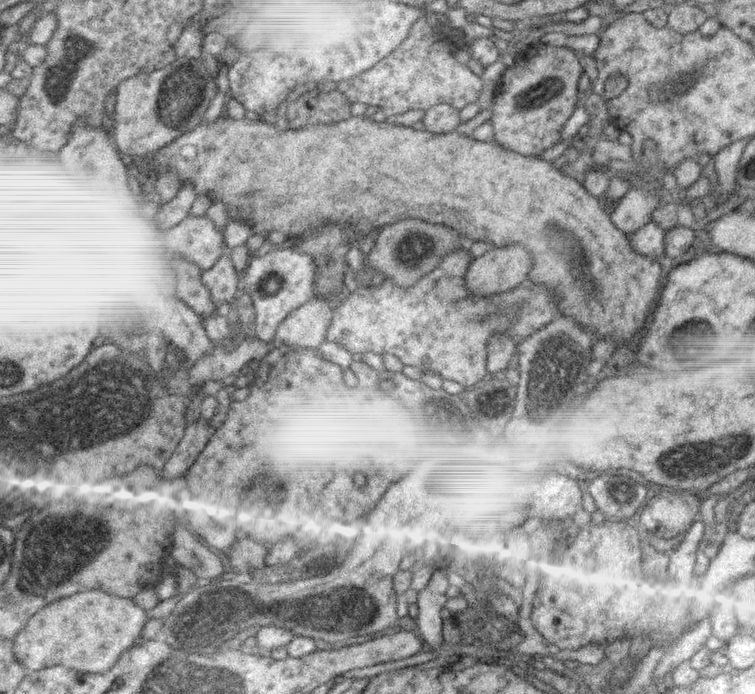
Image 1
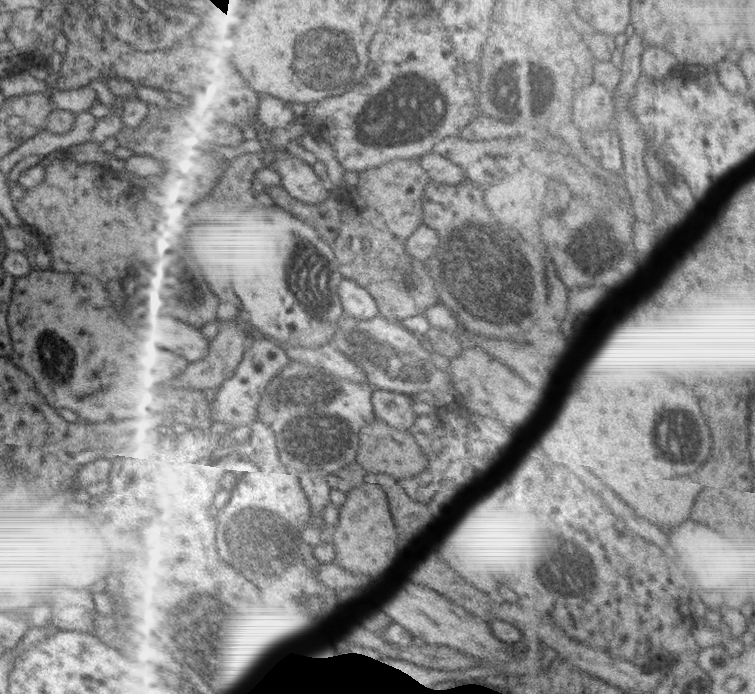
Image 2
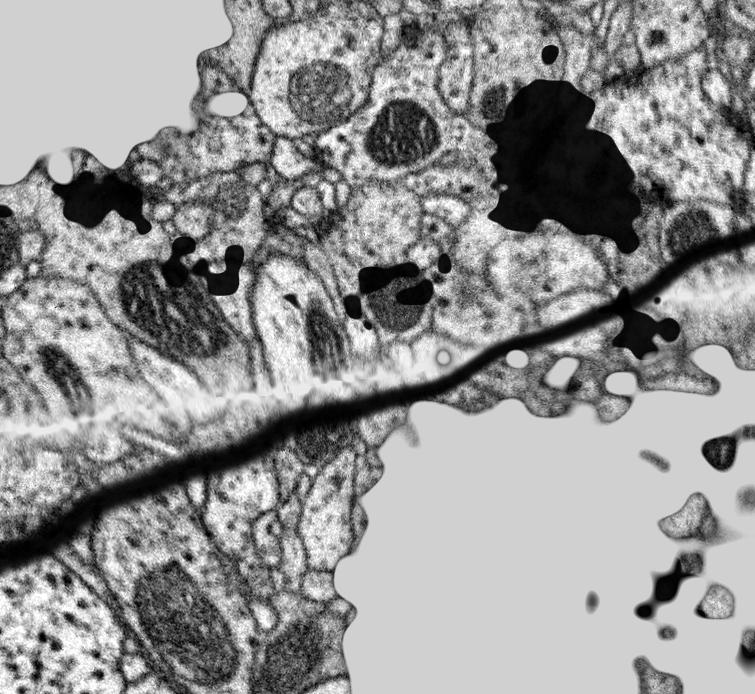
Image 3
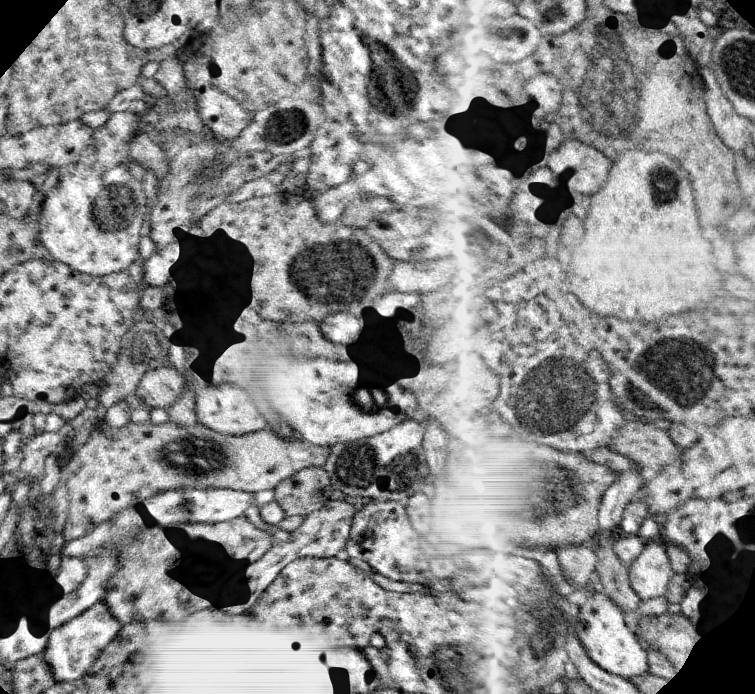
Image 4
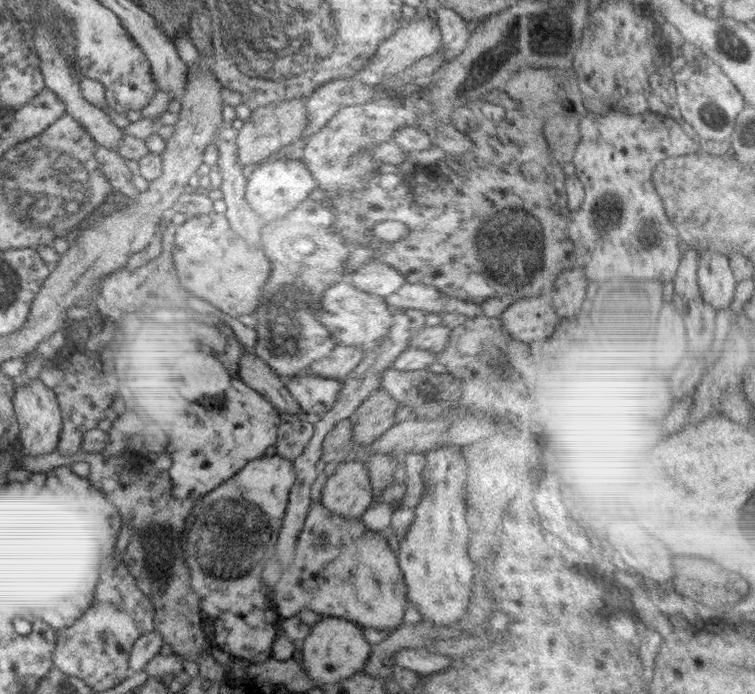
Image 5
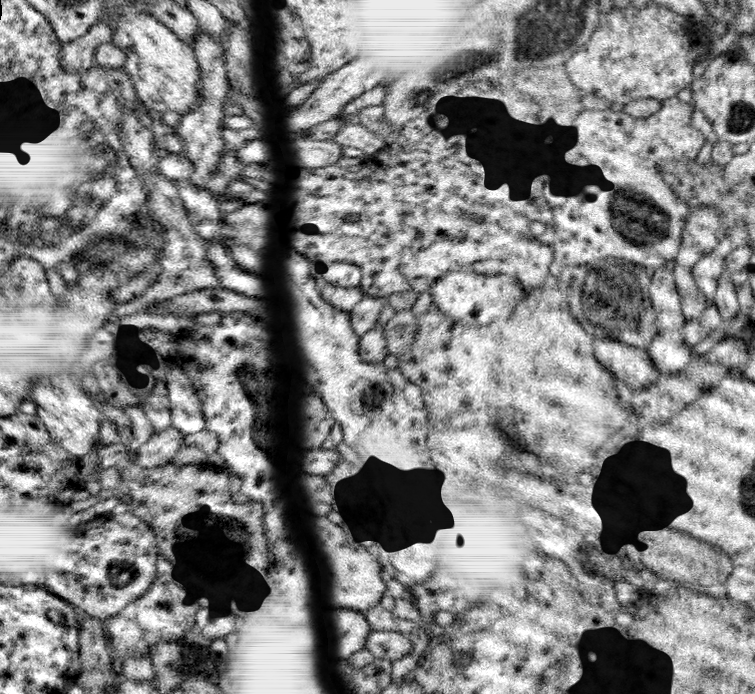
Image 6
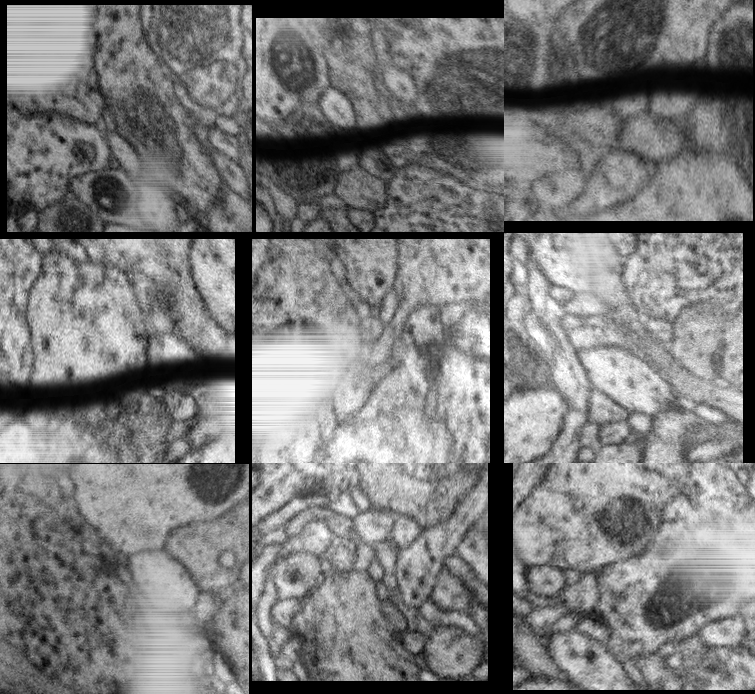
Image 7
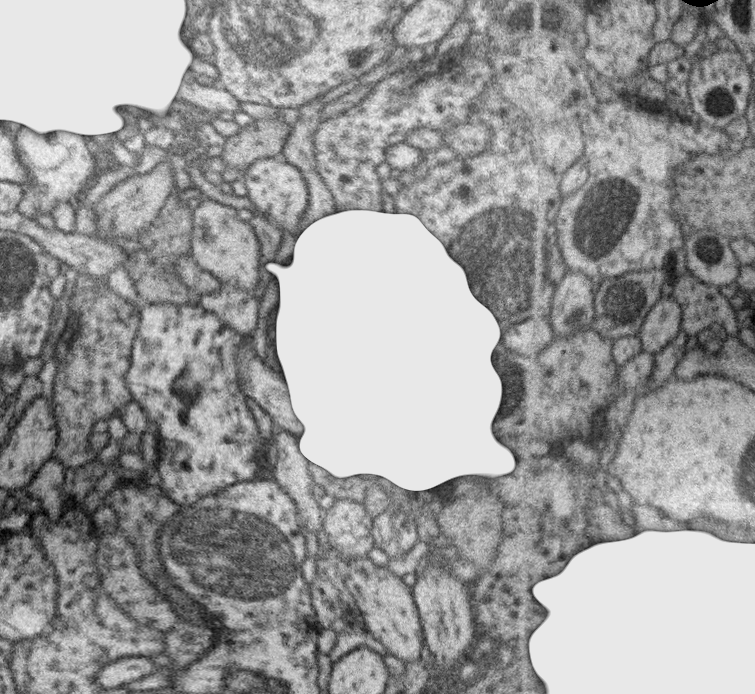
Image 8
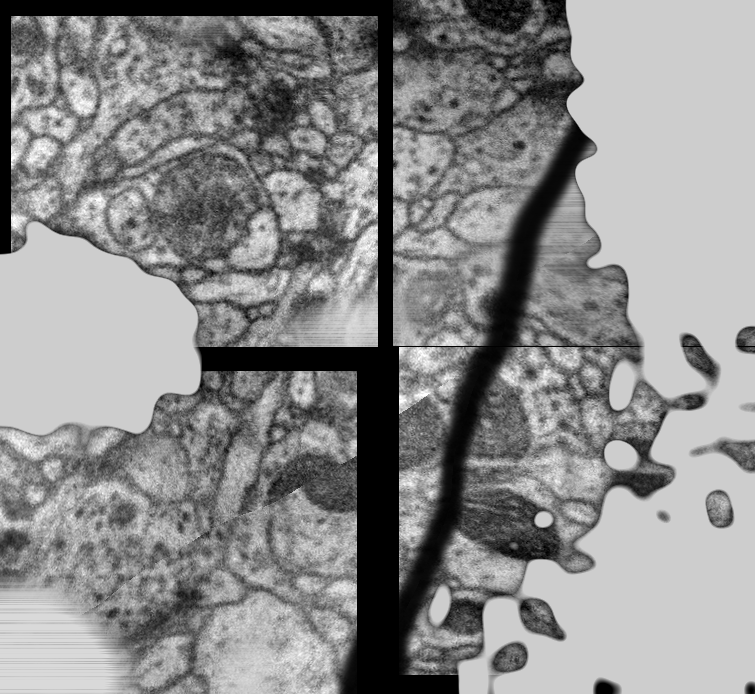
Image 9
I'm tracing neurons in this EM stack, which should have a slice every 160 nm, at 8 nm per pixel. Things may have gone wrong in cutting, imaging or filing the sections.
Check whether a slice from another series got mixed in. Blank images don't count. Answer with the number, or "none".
1

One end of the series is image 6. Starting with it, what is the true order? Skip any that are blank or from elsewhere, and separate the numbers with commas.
6, 5, 8, 9, 7, 2, 3, 4

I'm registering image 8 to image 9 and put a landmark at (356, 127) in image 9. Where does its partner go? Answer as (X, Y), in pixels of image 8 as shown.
(122, 400)

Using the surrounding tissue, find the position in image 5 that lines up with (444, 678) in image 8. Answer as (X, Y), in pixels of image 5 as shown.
(440, 664)

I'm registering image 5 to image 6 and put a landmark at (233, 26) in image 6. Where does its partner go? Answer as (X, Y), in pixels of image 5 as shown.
(192, 24)

